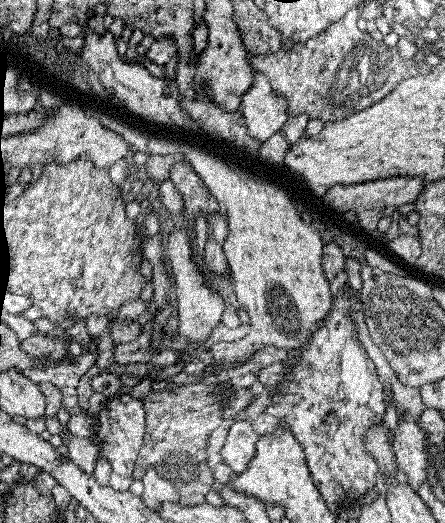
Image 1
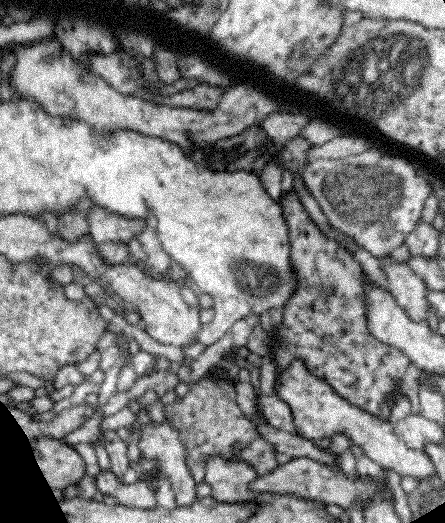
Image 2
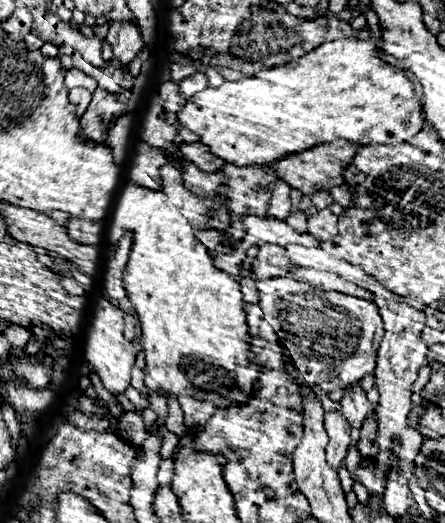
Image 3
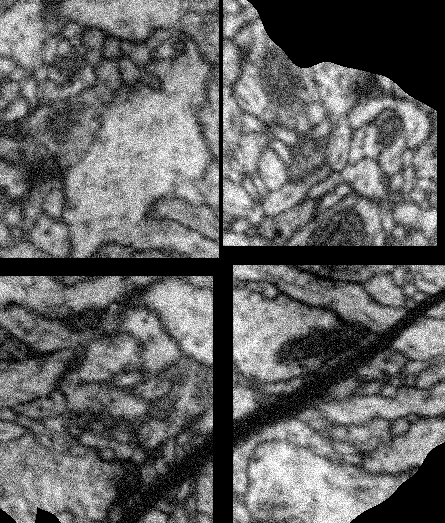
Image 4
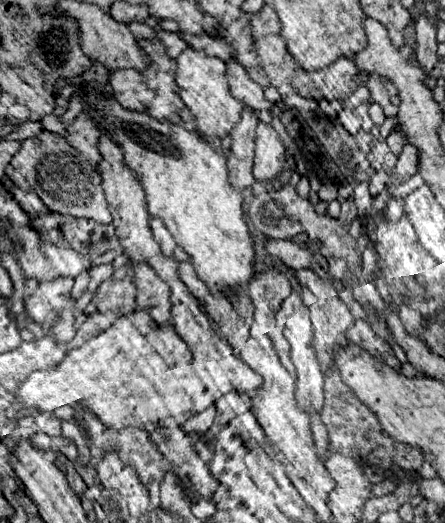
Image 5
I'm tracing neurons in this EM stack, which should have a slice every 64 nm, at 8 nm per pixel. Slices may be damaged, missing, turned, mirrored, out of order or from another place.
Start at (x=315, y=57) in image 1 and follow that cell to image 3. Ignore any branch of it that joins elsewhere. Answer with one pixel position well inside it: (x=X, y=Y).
(x=222, y=30)

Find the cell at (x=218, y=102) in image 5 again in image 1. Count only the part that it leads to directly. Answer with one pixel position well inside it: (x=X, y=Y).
(x=279, y=474)

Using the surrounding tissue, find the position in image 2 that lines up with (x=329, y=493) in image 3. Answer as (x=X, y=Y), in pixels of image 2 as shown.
(x=413, y=331)

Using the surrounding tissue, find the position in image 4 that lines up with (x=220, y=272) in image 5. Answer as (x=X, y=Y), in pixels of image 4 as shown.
(x=192, y=304)

